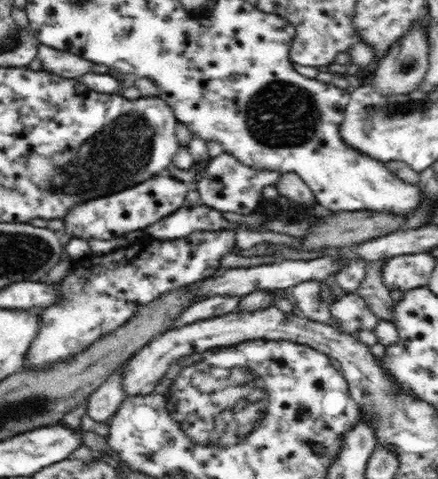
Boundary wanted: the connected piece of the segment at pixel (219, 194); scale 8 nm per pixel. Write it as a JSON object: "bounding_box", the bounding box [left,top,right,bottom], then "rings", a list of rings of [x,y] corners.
{"bounding_box":[193,152,281,214],"rings":[[[222,152],[205,166],[202,179],[193,188],[199,191],[200,203],[209,208],[219,212],[249,214],[256,211],[259,200],[262,198],[262,191],[267,186],[274,186],[280,180],[280,176],[281,174],[274,170],[249,168],[228,152]]]}

